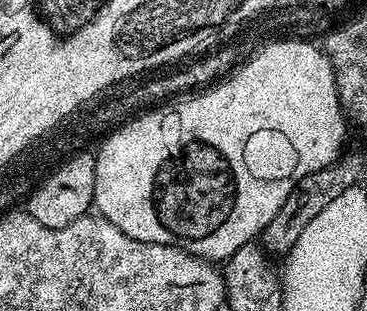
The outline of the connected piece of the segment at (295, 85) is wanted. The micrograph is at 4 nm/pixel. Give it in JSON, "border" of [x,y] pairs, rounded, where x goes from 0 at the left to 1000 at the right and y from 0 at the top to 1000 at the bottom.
{"border":[[[842,125],[730,135],[719,151],[703,154],[654,219],[567,277],[556,293],[537,293],[523,305],[441,331],[403,357],[376,363],[346,399],[322,402],[283,444],[286,457],[259,479],[264,521],[259,524],[253,653],[262,682],[289,698],[302,717],[313,717],[313,730],[324,730],[335,756],[357,756],[357,768],[390,781],[463,788],[583,846],[621,839],[629,820],[640,820],[640,807],[651,807],[651,794],[662,794],[676,775],[700,775],[719,752],[728,717],[738,717],[738,704],[760,691],[760,666],[771,666],[782,627],[793,627],[793,601],[804,601],[804,588],[815,588],[826,563],[847,563],[847,550],[894,543],[935,489],[929,463],[940,453],[946,379],[929,360],[929,322],[918,302],[918,270],[902,203],[883,167],[866,148],[861,158],[853,138]]]}

